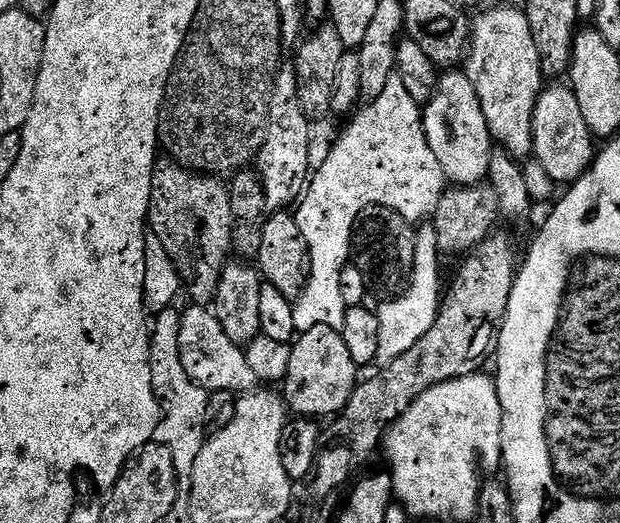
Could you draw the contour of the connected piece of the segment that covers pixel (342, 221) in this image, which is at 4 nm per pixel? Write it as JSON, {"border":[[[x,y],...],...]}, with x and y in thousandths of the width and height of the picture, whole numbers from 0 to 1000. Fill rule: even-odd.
{"border":[[[640,141],[626,157],[626,164],[619,164],[619,180],[595,193],[589,205],[553,249],[552,262],[540,272],[539,285],[526,298],[526,308],[515,321],[511,315],[477,398],[484,447],[490,447],[490,463],[497,463],[500,472],[500,530],[487,566],[474,581],[477,631],[482,639],[503,631],[503,623],[529,623],[547,631],[555,623],[560,587],[555,570],[548,570],[548,524],[566,495],[565,455],[571,447],[571,426],[589,398],[602,390],[619,394],[639,402],[663,424],[687,424],[698,415],[713,369],[723,359],[716,325],[703,294],[697,294],[697,279],[690,279],[687,270],[681,239],[682,208],[665,187],[665,180],[652,172],[652,157],[645,157]]]}

